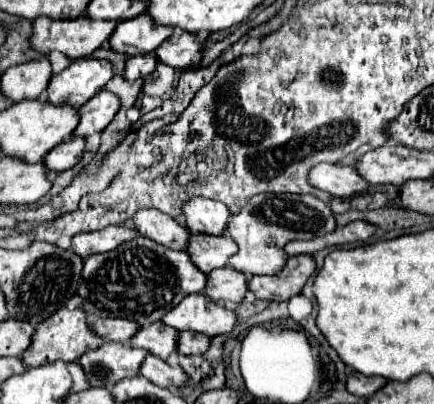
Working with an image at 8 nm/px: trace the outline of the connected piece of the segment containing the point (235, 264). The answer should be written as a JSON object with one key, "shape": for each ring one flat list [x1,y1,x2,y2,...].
{"shape":[[258,194,240,214,234,214,226,234,238,242,238,254,230,258,230,266,248,276,278,274,288,262,284,246,290,240,310,240,336,230,336,216,330,206,312,194]]}

